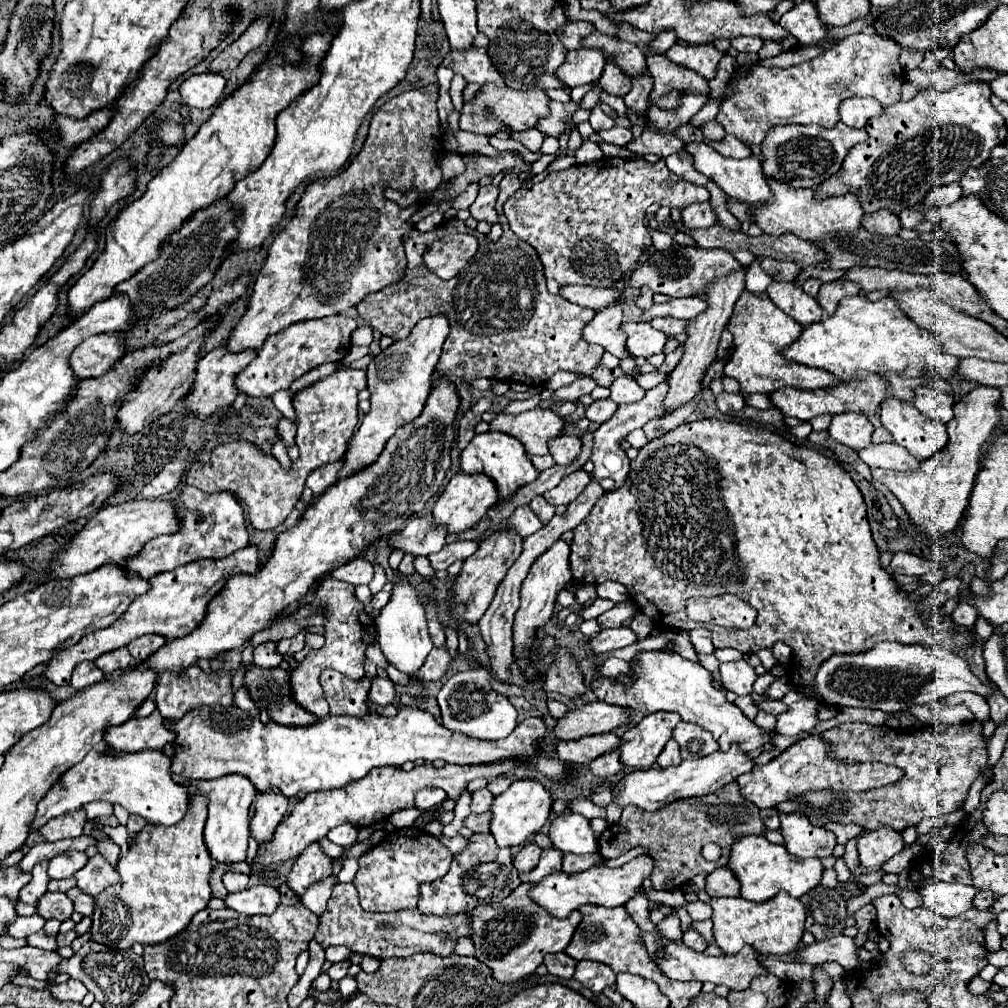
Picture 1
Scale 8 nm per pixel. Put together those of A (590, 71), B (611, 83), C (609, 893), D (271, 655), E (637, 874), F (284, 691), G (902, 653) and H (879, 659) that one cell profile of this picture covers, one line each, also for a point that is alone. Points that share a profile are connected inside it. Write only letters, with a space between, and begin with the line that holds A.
A
B
C E
D
F
G H

